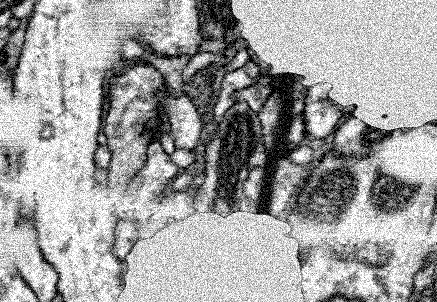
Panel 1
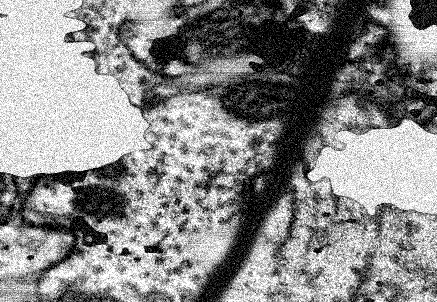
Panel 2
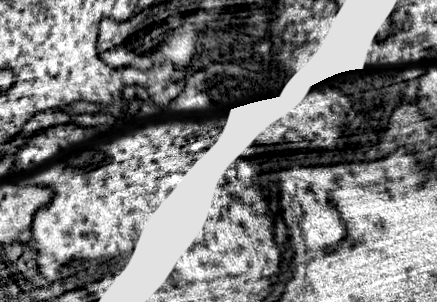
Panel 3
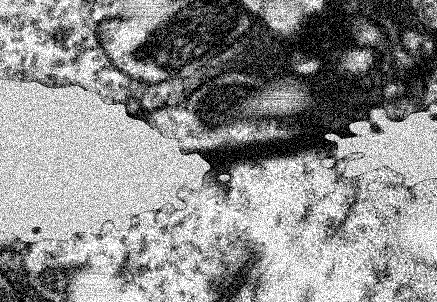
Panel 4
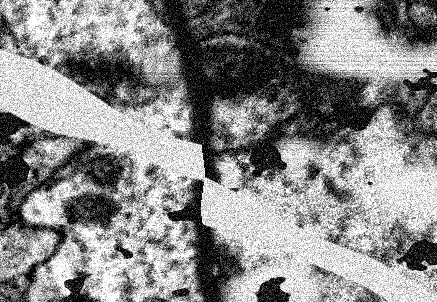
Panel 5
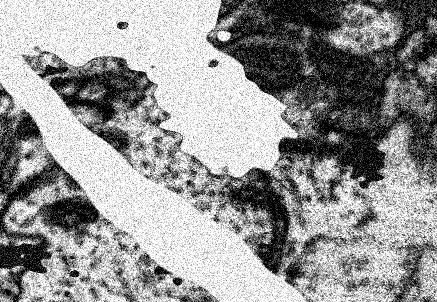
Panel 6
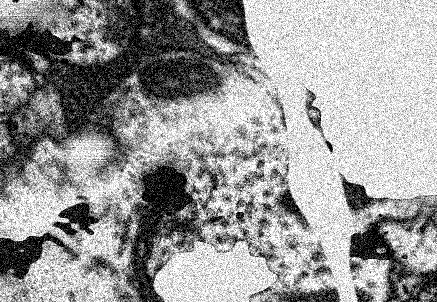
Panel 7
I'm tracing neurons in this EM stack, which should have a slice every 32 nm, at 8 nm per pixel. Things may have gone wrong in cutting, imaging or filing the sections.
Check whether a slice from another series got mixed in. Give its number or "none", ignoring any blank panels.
1

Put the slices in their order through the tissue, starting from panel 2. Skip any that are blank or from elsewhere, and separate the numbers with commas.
2, 4, 5, 6, 7, 3

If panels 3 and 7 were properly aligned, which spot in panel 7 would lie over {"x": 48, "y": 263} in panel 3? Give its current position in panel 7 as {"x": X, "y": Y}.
{"x": 371, "y": 292}

